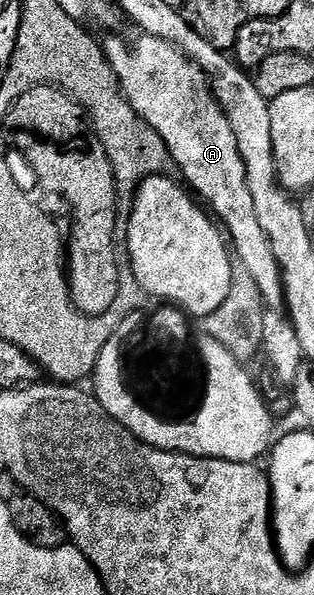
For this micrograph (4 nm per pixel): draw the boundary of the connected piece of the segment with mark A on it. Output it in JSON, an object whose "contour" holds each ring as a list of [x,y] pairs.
{"contour":[[[142,33],[138,37],[130,46],[124,46],[117,38],[103,46],[122,94],[139,117],[155,132],[159,132],[173,157],[174,167],[178,171],[181,169],[182,176],[193,185],[192,193],[202,203],[209,202],[208,209],[221,217],[220,225],[235,256],[244,263],[258,285],[264,305],[269,308],[280,307],[285,301],[281,268],[255,216],[243,157],[236,147],[235,133],[223,108],[210,94],[204,72],[176,46],[149,34]]]}

